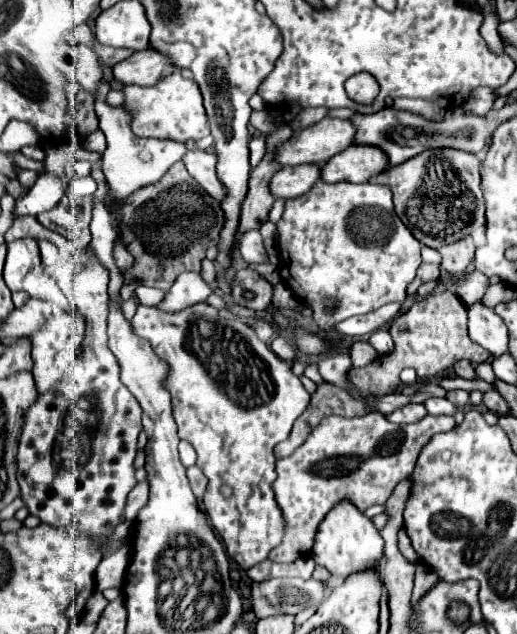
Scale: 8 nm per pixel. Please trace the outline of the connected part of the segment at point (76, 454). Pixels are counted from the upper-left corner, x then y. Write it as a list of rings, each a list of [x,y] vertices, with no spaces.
[[[92,255],[82,271],[76,275],[76,305],[86,319],[86,341],[84,351],[74,361],[72,373],[66,373],[64,381],[58,383],[52,393],[40,395],[36,403],[28,409],[22,437],[18,443],[18,483],[22,489],[22,499],[30,509],[30,515],[40,517],[48,525],[68,525],[76,521],[82,529],[102,537],[102,549],[106,547],[108,535],[122,521],[120,513],[126,503],[128,491],[136,485],[134,479],[134,457],[136,441],[142,431],[142,409],[136,397],[120,381],[120,365],[110,353],[106,341],[106,309],[108,309],[108,269]]]

